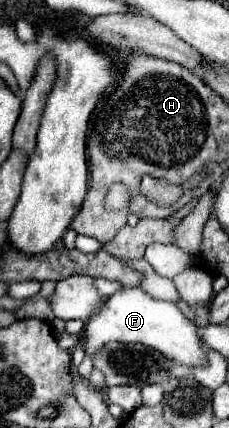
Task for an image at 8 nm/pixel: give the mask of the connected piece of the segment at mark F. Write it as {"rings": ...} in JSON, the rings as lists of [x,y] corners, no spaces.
{"rings":[[[123,288],[107,298],[107,304],[103,304],[101,312],[97,312],[85,326],[85,360],[81,366],[77,366],[77,372],[81,378],[89,378],[93,364],[91,354],[97,352],[105,342],[119,340],[119,342],[139,342],[143,346],[149,346],[169,360],[183,364],[187,368],[195,366],[207,366],[207,348],[201,342],[201,336],[197,332],[197,324],[191,322],[175,302],[167,300],[155,300],[149,294],[145,294],[141,288]]]}

